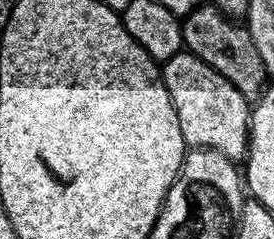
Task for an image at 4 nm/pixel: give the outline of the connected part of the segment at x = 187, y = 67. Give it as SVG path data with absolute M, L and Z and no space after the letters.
M182 50L174 54L174 58L163 61L162 79L170 94L170 102L174 102L174 110L178 114L178 122L182 126L182 138L189 149L213 148L233 162L240 162L248 155L248 126L250 123L250 101L241 94L234 82L228 82L218 70L214 70L202 58L193 52Z

